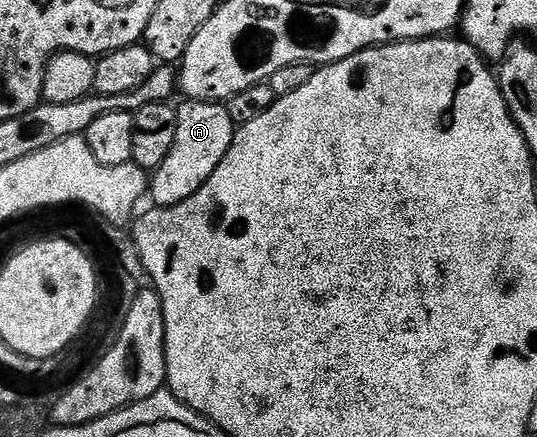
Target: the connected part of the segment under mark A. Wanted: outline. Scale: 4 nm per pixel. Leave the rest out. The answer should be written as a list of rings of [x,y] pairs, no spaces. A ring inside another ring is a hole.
[[[184,100],[178,106],[177,136],[173,138],[173,147],[169,155],[165,155],[165,163],[161,163],[159,169],[154,170],[149,181],[149,197],[159,207],[185,203],[217,171],[221,159],[229,151],[229,147],[235,138],[237,126],[233,119],[229,119],[229,111],[226,104],[218,101],[192,101]]]

